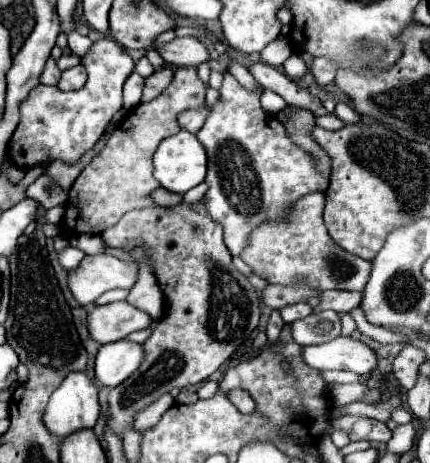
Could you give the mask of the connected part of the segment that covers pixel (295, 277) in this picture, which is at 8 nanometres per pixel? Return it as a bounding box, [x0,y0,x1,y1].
[240,192,372,294]

